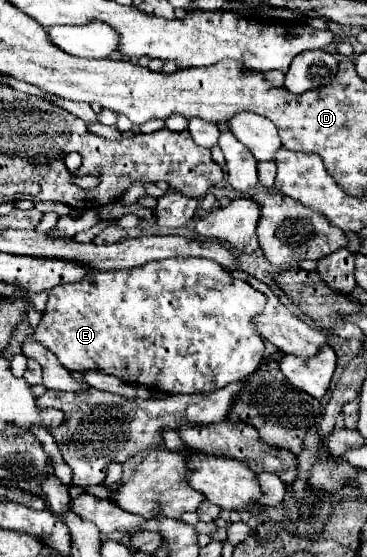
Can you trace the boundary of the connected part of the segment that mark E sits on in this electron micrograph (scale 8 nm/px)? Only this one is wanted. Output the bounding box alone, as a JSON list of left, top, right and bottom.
[34,258,266,394]

